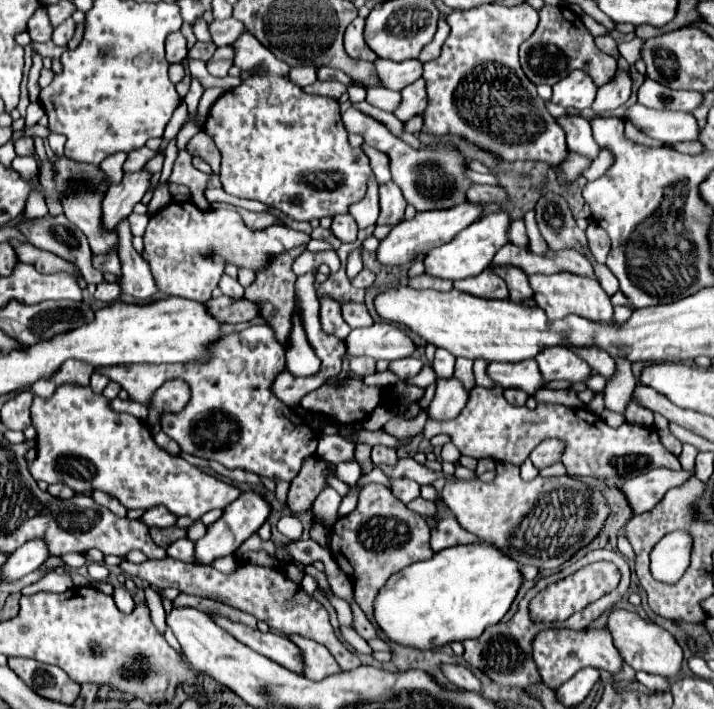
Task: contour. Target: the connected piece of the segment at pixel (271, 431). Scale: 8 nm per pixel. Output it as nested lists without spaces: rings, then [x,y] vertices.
[[[256,325],[248,327],[230,335],[224,335],[218,343],[214,343],[214,351],[210,351],[210,363],[168,363],[168,365],[126,365],[126,367],[102,367],[100,373],[110,377],[112,381],[120,383],[122,389],[128,391],[132,401],[138,401],[146,407],[150,407],[150,395],[158,391],[158,387],[170,379],[186,379],[190,387],[190,401],[186,407],[178,413],[166,411],[162,415],[162,431],[174,439],[184,453],[212,459],[222,463],[228,469],[244,469],[252,471],[260,477],[266,477],[270,481],[292,481],[296,473],[300,471],[302,461],[308,455],[316,453],[318,445],[318,433],[310,429],[308,421],[294,413],[288,405],[284,405],[280,399],[276,399],[270,391],[270,385],[274,381],[274,375],[278,375],[284,369],[286,357],[284,347],[276,341],[274,331],[268,325]]]

